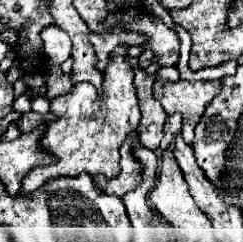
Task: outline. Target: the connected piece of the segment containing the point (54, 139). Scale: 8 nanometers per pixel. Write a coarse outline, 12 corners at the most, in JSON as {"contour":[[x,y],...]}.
{"contour":[[111,51],[91,83],[51,99],[57,119],[19,195],[49,179],[119,173],[119,145],[141,119],[127,61]]}

